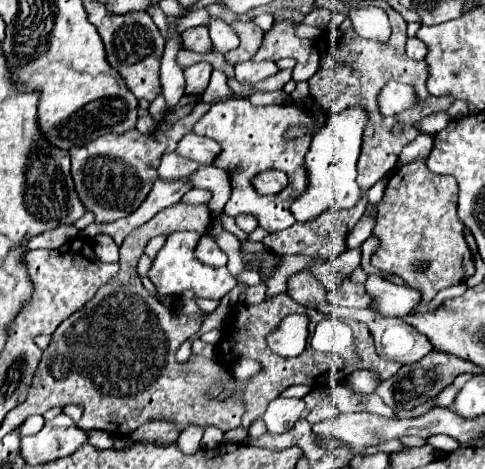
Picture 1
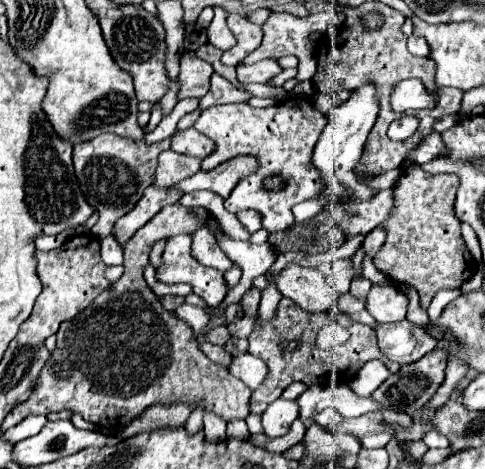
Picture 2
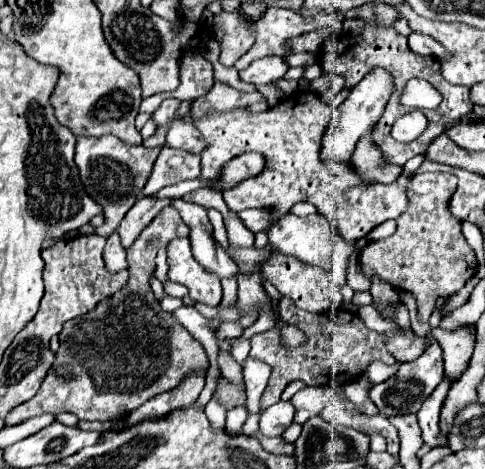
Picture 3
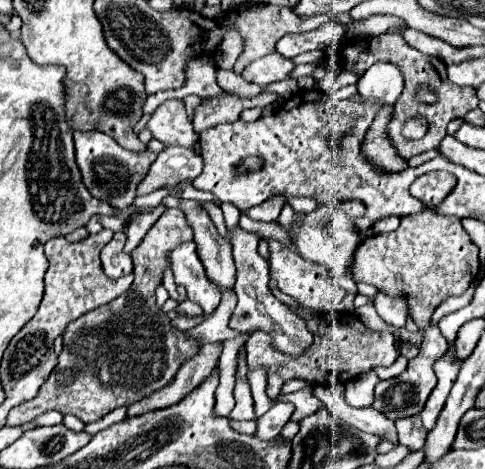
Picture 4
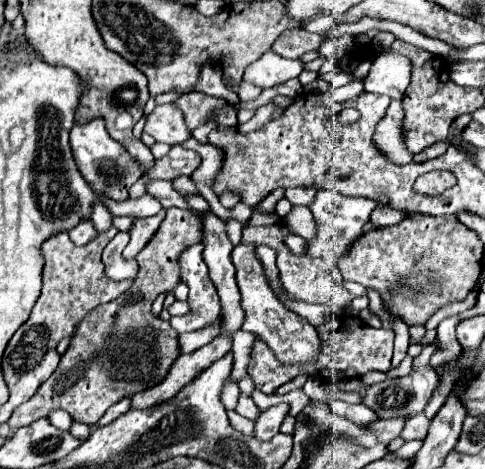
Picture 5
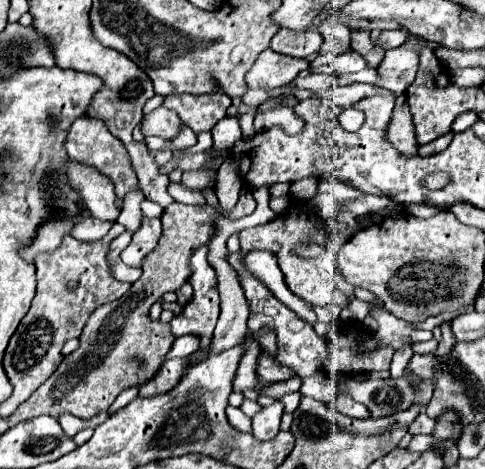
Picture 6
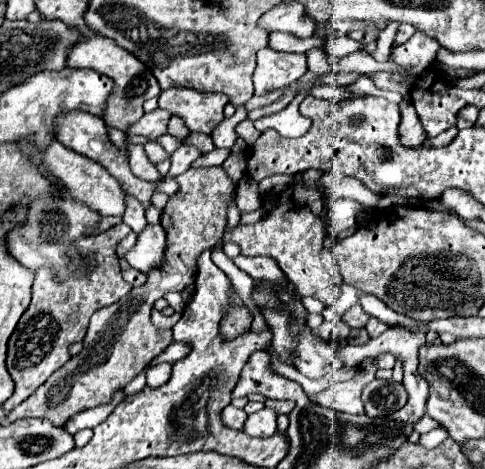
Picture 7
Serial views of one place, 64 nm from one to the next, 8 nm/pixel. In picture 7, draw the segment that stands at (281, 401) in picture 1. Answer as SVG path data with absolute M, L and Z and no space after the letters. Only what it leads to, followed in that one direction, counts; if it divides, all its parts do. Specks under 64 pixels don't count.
M262 408L254 414L250 414L244 422L244 432L248 436L260 436L260 438L268 438L276 432L276 412L272 408Z

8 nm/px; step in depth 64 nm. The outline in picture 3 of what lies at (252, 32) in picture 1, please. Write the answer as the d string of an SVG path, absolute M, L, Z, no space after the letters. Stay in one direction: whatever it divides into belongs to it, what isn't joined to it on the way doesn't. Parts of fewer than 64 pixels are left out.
M220 12L214 14L214 26L224 30L224 38L220 42L220 62L224 66L234 66L234 62L248 52L254 44L252 32L248 32L248 22L242 14Z

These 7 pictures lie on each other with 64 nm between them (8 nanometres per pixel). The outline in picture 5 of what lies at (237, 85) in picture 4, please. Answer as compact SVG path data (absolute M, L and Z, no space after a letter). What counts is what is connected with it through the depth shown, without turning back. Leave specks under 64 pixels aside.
M242 82L240 84L240 88L238 88L238 96L240 96L240 100L242 102L250 102L250 100L256 100L258 96L260 96L260 88L256 88L256 86L252 86L252 84L248 84L248 82Z

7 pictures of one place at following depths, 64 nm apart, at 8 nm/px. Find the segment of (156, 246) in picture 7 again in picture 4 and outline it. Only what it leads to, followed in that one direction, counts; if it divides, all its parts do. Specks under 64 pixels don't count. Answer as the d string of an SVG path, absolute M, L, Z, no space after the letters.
M160 204L154 212L148 212L148 214L134 214L126 226L126 236L128 236L128 242L126 242L126 248L124 252L126 254L132 254L132 250L140 244L140 240L146 236L146 232L156 224L156 220L164 214L164 206Z

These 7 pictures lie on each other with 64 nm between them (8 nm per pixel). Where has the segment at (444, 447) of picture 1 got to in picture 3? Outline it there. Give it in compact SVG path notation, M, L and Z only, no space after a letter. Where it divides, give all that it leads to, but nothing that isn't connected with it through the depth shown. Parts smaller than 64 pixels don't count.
M444 374L442 382L438 384L436 392L432 392L428 396L428 400L422 404L420 412L418 412L418 424L422 428L422 438L424 442L434 448L434 446L440 446L440 438L438 438L438 416L440 416L440 408L446 400L446 394L448 394L448 388L450 388L450 380L448 376Z

